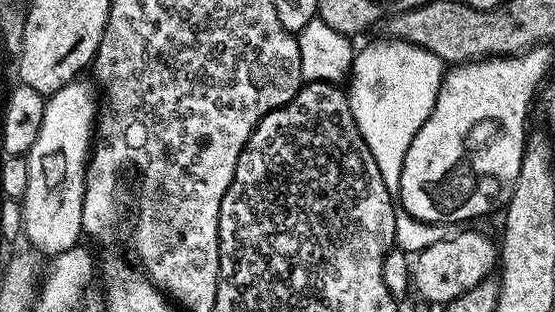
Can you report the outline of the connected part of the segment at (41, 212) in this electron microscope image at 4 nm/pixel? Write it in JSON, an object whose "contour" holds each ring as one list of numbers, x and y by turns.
{"contour":[[84,80,68,82,61,90,54,92,44,103,44,119,38,132,38,140,27,152,30,181,22,199,20,211,24,217,23,237,33,251,44,256,66,254,82,238,82,204,84,203,84,171,90,161,90,151,94,145,94,127,98,122,98,94]]}

